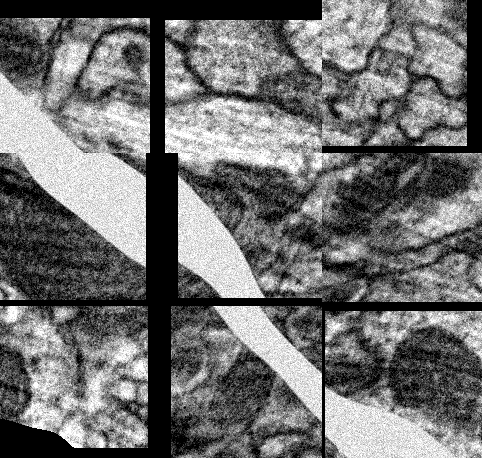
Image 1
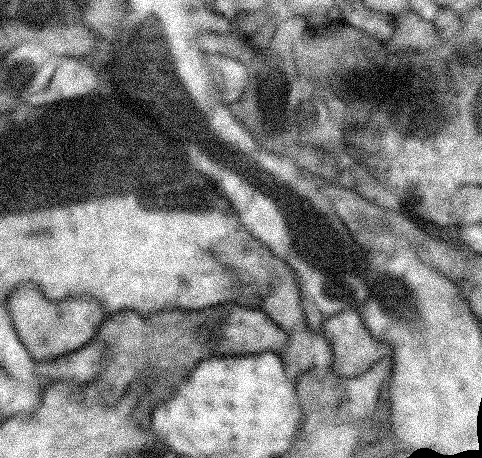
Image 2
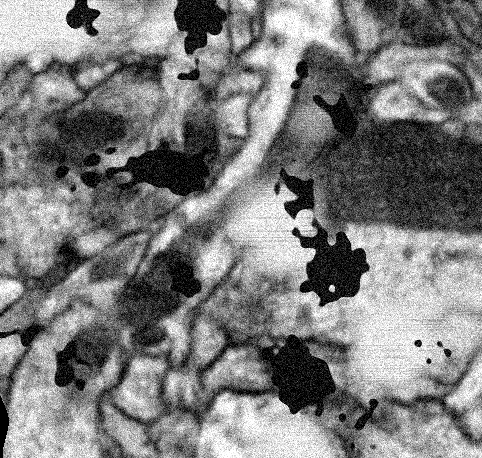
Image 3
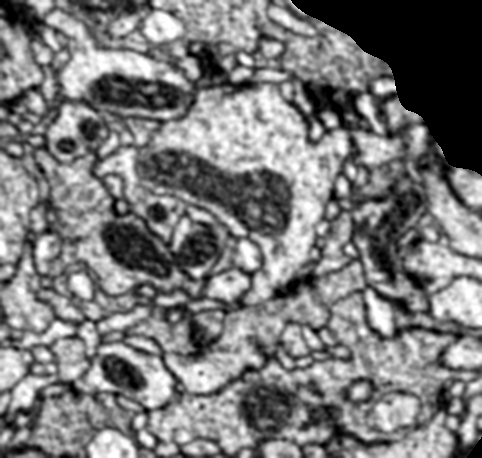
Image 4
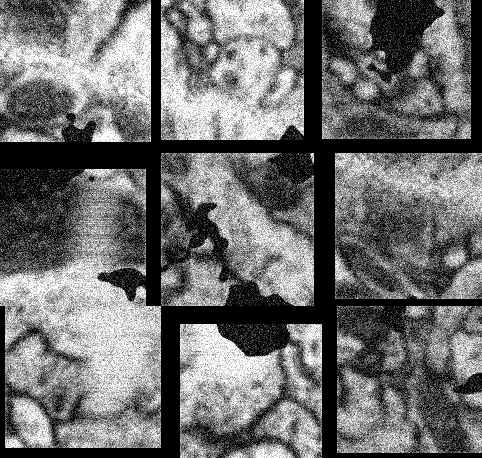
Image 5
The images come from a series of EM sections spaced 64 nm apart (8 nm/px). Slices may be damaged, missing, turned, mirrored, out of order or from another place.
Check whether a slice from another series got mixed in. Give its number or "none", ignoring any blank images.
4

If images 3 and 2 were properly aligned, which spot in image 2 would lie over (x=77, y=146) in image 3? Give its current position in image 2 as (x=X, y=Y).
(x=396, y=98)

